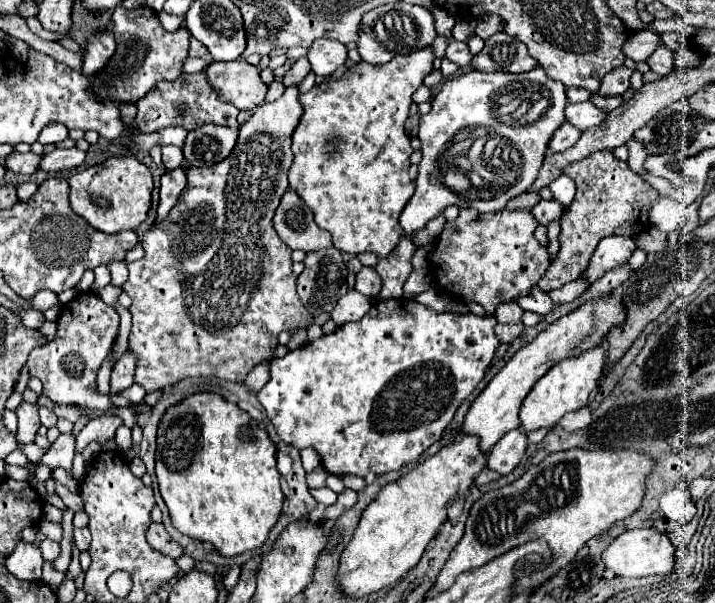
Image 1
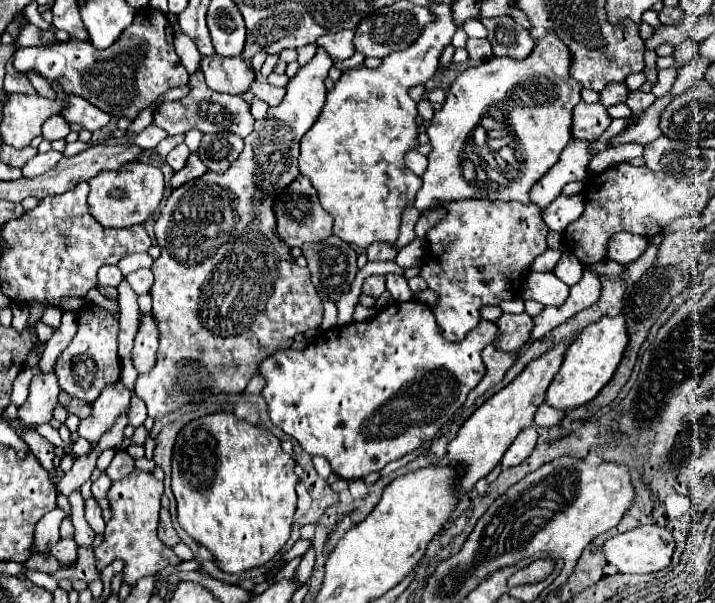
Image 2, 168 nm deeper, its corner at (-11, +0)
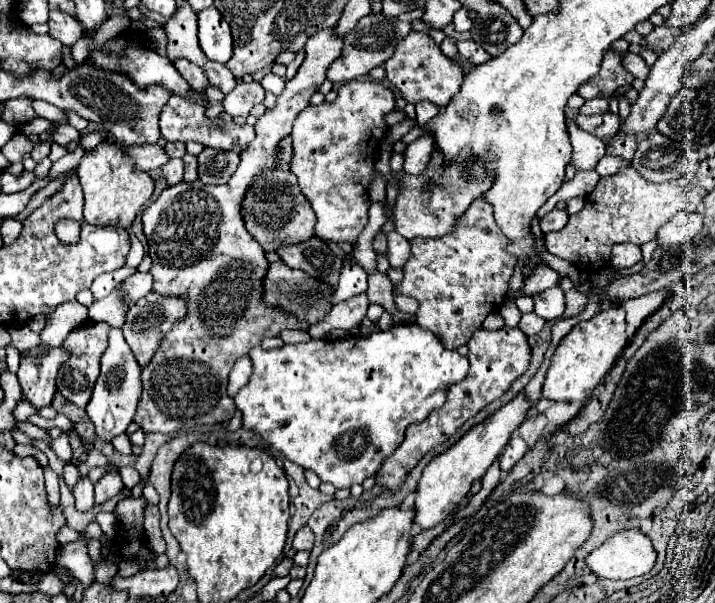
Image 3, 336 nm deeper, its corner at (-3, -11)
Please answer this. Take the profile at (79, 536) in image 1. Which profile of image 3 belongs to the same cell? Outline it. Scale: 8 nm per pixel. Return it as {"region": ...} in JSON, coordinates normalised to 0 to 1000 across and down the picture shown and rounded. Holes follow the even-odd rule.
{"region":[[[112,793],[101,813],[109,849],[126,849],[131,842],[131,803],[123,793]]]}

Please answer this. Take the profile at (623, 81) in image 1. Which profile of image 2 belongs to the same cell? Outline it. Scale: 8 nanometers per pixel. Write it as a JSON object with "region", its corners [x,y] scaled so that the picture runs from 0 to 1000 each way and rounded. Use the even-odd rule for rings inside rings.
{"region":[[[853,138],[848,148],[839,151],[839,171],[845,177],[856,177],[873,171],[878,161],[878,144],[873,138]]]}

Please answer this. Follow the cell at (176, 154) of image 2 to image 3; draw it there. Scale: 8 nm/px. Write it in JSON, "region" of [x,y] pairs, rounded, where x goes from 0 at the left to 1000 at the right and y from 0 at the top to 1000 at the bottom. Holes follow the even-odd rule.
{"region":[[[241,262],[241,265],[235,265],[235,269],[227,275],[227,285],[229,285],[229,295],[232,295],[235,308],[249,305],[249,302],[255,302],[257,272],[255,272],[255,265],[252,265],[252,262]]]}

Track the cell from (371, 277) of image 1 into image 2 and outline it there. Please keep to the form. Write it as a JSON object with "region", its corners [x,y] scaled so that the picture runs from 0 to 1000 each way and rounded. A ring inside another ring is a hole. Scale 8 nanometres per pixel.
{"region":[[[520,456],[520,459],[515,459],[512,466],[509,466],[509,473],[506,473],[506,486],[509,489],[517,489],[517,493],[531,493],[534,486],[540,483],[540,463],[534,459],[534,456]]]}

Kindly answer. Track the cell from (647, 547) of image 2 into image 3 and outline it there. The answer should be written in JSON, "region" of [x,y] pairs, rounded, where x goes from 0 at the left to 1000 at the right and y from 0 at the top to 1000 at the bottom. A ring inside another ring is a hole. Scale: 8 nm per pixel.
{"region":[[[870,879],[820,922],[820,935],[836,959],[881,962],[915,942],[917,912],[895,879]]]}

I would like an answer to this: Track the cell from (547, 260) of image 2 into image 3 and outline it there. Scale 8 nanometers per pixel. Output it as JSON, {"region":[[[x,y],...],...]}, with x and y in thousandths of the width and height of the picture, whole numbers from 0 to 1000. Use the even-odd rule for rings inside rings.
{"region":[[[755,434],[744,444],[741,458],[733,464],[730,484],[750,488],[750,484],[761,484],[761,478],[769,478],[778,471],[780,471],[780,451],[772,448],[764,434]]]}

